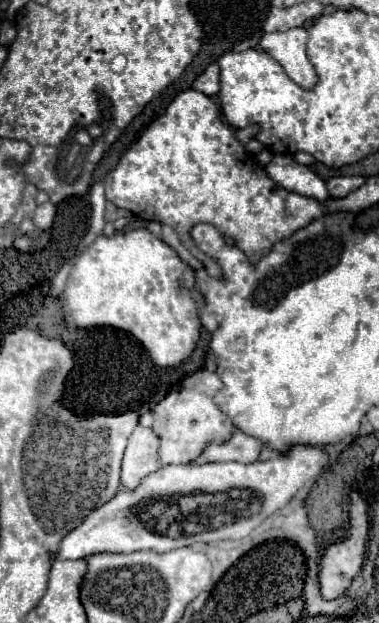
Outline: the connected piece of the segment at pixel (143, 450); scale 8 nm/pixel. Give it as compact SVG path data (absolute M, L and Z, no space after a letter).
M140 424L134 428L122 460L122 484L126 488L138 486L138 482L146 474L160 468L158 446L160 440L150 428L144 428Z

